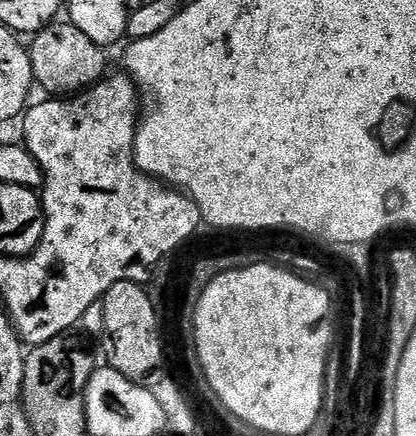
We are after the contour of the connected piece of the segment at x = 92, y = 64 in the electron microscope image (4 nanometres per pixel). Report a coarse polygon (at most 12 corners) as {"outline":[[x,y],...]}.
{"outline":[[69,21],[29,47],[35,83],[50,96],[105,77],[106,54]]}

